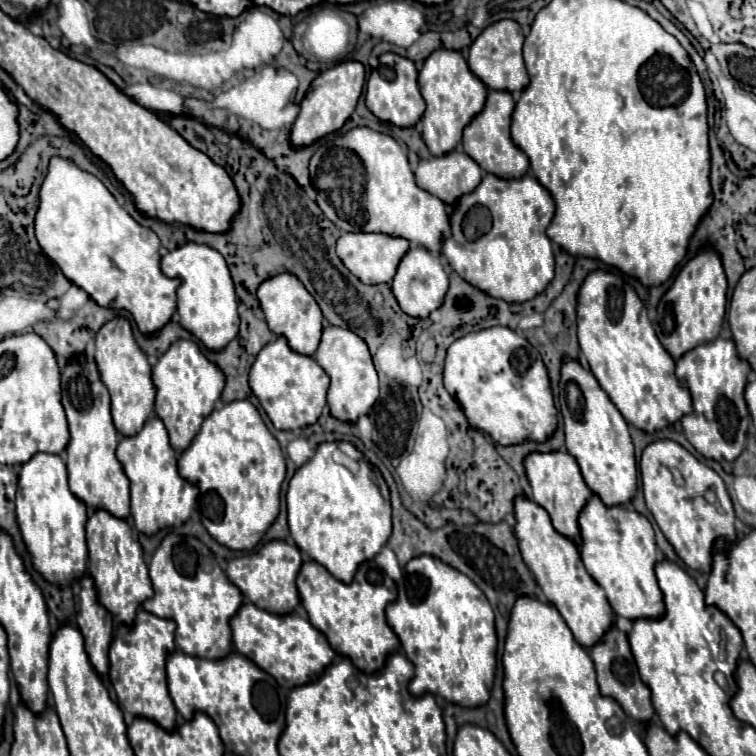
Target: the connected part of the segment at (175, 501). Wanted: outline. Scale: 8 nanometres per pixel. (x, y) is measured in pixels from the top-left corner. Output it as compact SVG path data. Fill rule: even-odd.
M158 416L148 418L138 434L124 436L116 448L116 456L130 480L130 510L138 532L154 534L166 526L180 526L190 518L196 504L198 486L178 474L176 450L170 446L166 426Z

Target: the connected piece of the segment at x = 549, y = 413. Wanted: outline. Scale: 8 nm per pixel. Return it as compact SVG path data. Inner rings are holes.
M494 326L470 332L458 338L450 348L444 362L444 386L458 400L470 424L488 434L496 444L508 446L520 440L546 440L556 428L556 408L550 392L550 380L540 352L518 332L506 326Z

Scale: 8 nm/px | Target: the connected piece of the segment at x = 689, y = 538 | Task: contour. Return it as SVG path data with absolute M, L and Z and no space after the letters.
M668 438L656 440L644 448L640 458L640 476L646 506L668 542L690 568L708 572L712 564L712 542L718 536L726 540L736 538L736 516L722 478L696 460L684 446Z

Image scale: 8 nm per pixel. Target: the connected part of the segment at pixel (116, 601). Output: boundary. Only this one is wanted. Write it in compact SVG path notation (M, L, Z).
M96 510L86 522L86 542L90 552L88 572L94 578L98 600L122 624L132 624L140 604L152 596L152 582L140 542L132 536L132 526L124 518L116 518L106 510Z

